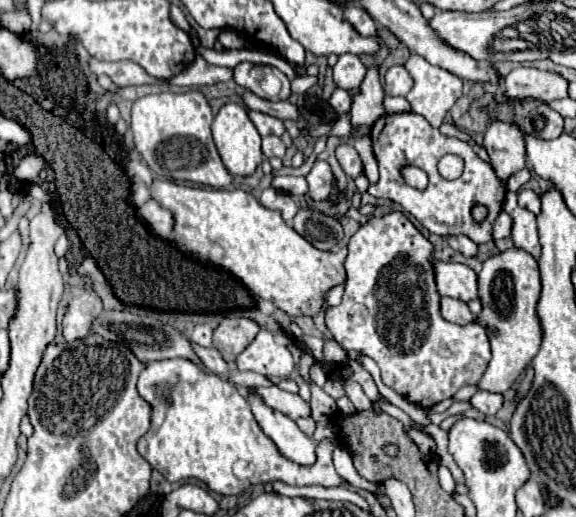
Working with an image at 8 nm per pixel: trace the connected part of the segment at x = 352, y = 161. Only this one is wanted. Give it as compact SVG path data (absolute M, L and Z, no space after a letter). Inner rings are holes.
M340 144L336 148L336 158L338 158L342 170L346 172L346 176L350 176L350 178L356 178L362 172L362 168L364 168L362 160L360 160L360 156L354 150L352 144Z

